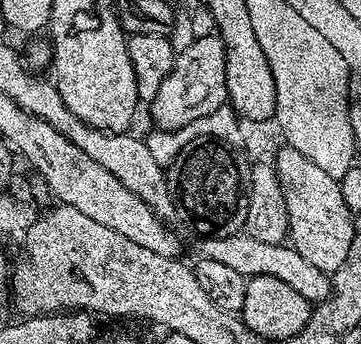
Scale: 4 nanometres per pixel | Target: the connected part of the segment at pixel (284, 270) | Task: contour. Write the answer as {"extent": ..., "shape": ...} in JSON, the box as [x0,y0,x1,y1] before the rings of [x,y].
{"extent":[199,234,331,304],"shape":[[[228,234],[223,238],[206,237],[199,240],[199,254],[204,258],[217,260],[222,262],[228,268],[231,268],[242,276],[255,277],[257,275],[275,276],[279,280],[283,280],[285,284],[289,284],[291,288],[301,293],[307,302],[318,304],[331,294],[331,278],[323,271],[309,264],[307,260],[302,258],[292,246],[279,243],[277,245],[266,244],[253,240],[246,234]]]}

